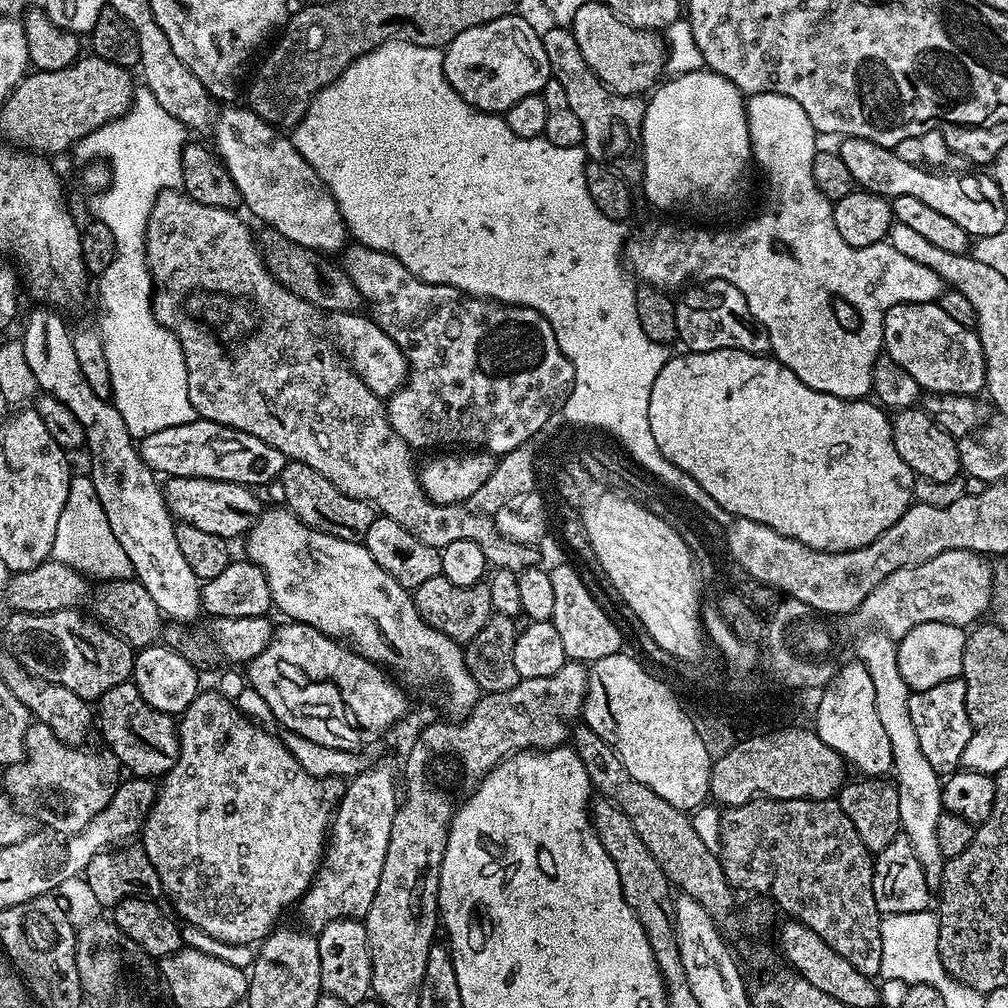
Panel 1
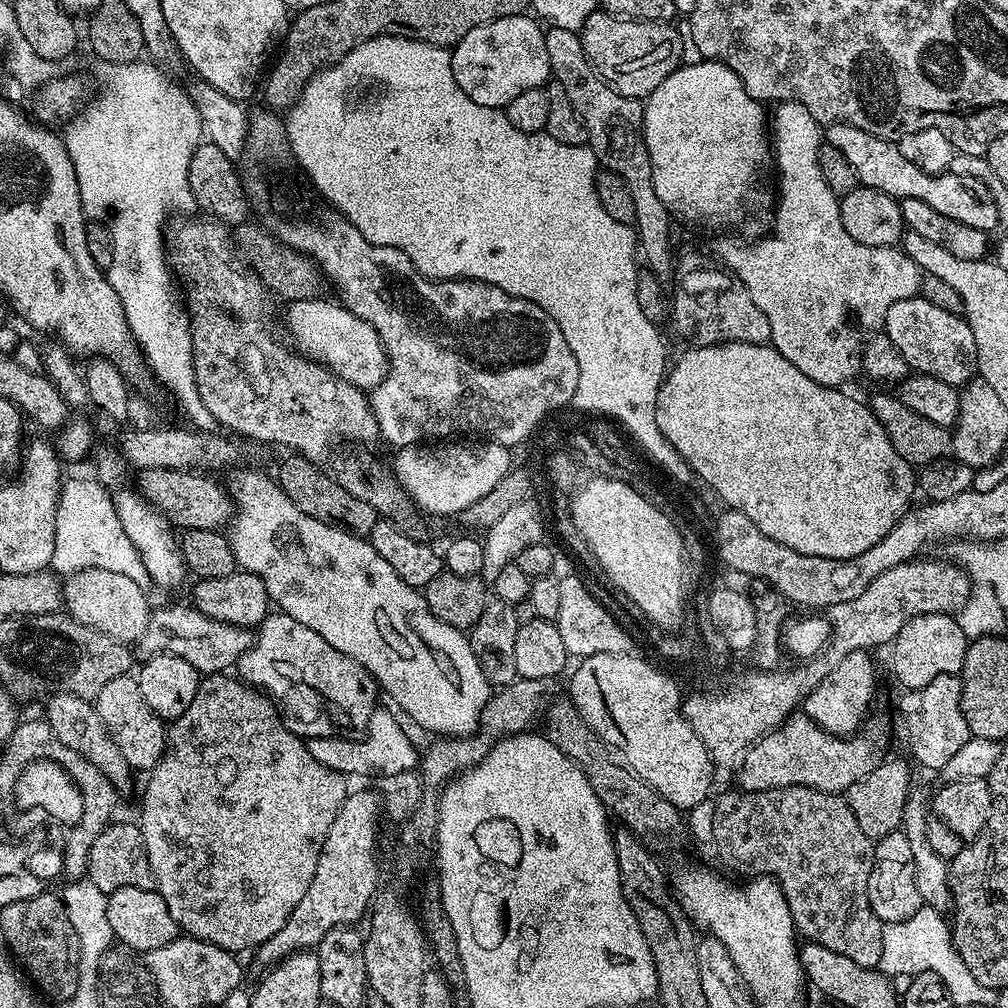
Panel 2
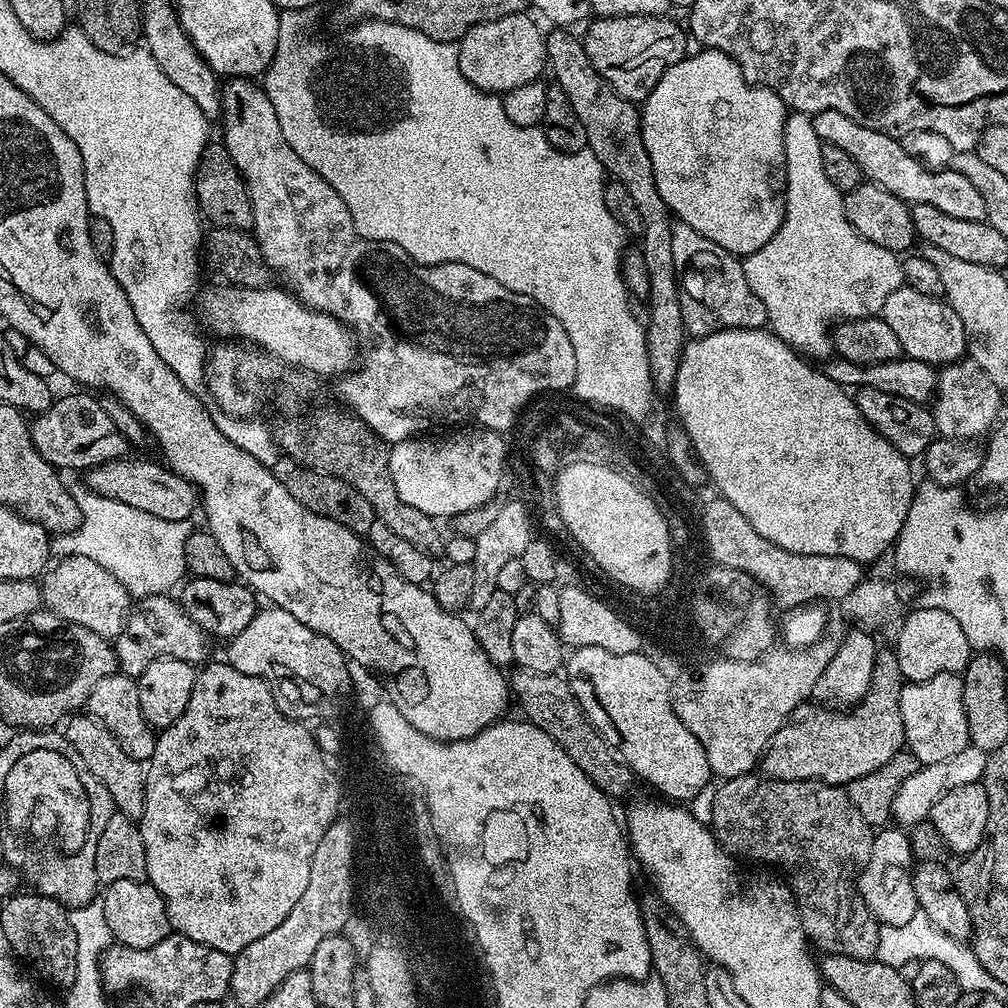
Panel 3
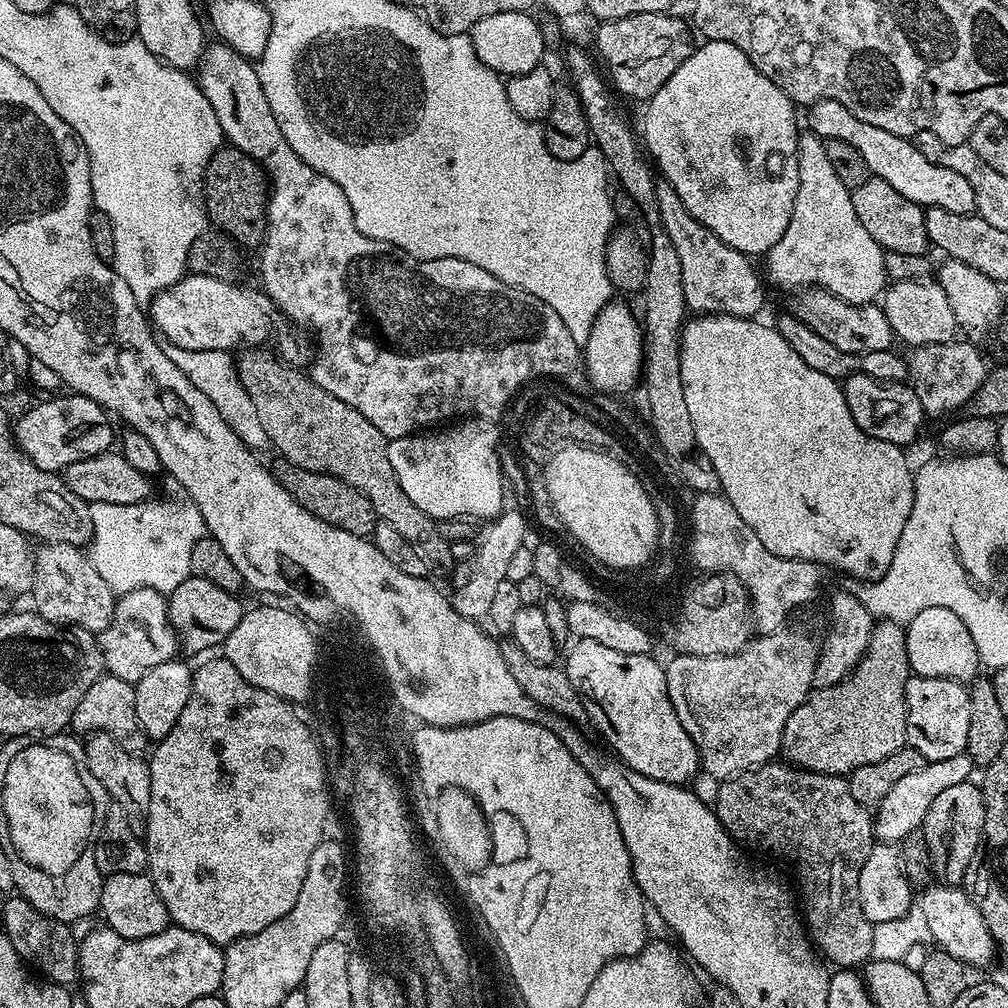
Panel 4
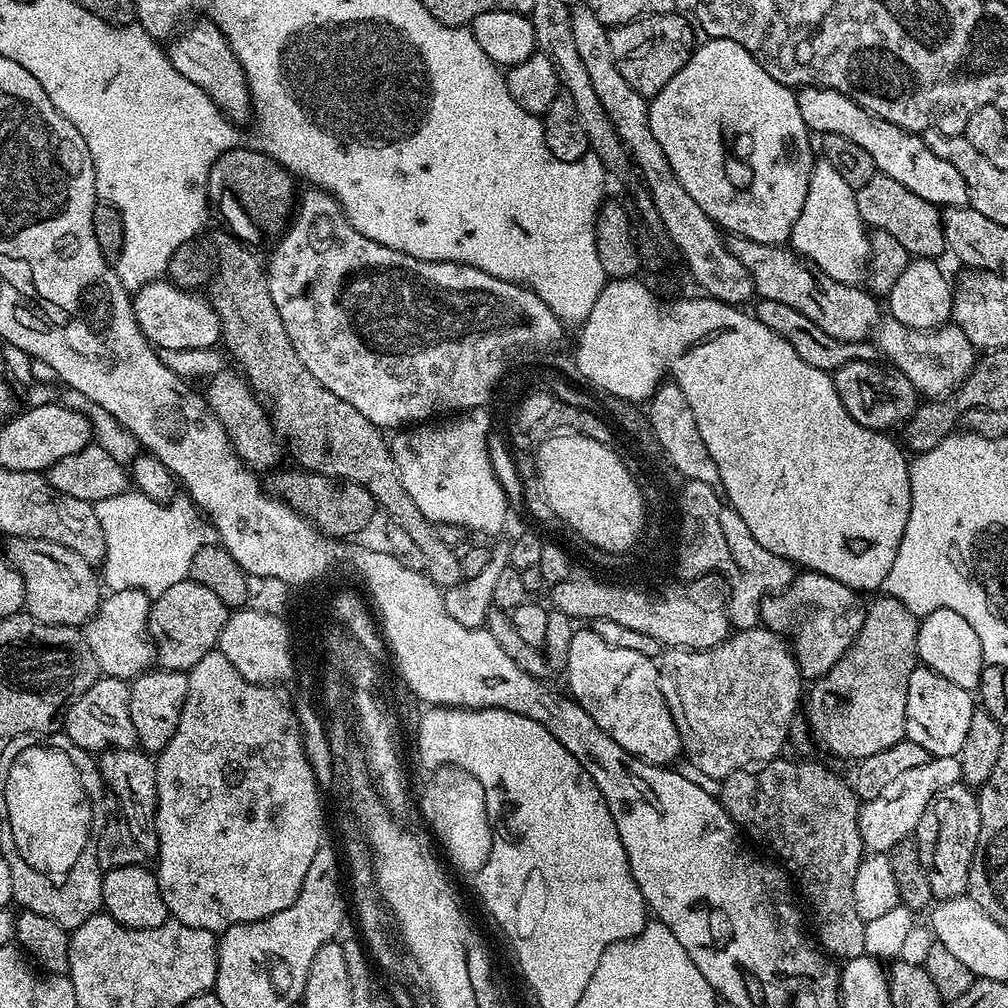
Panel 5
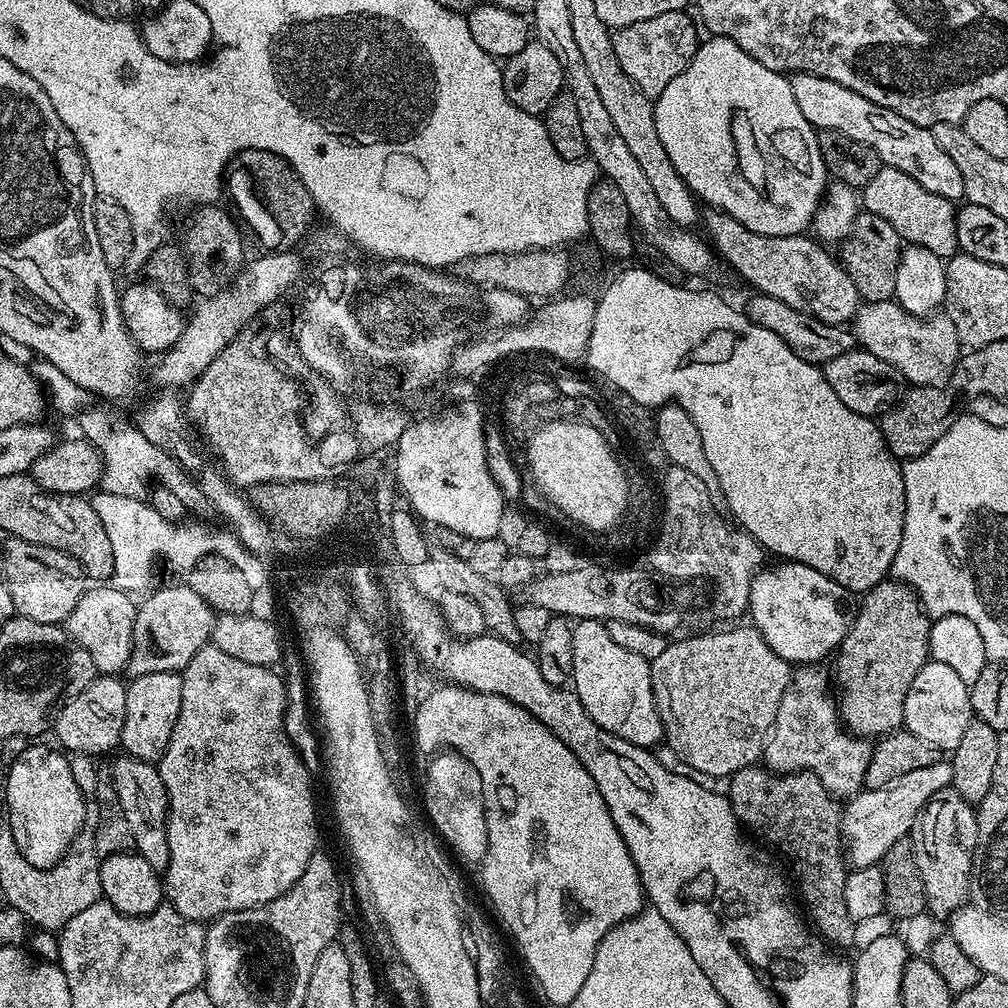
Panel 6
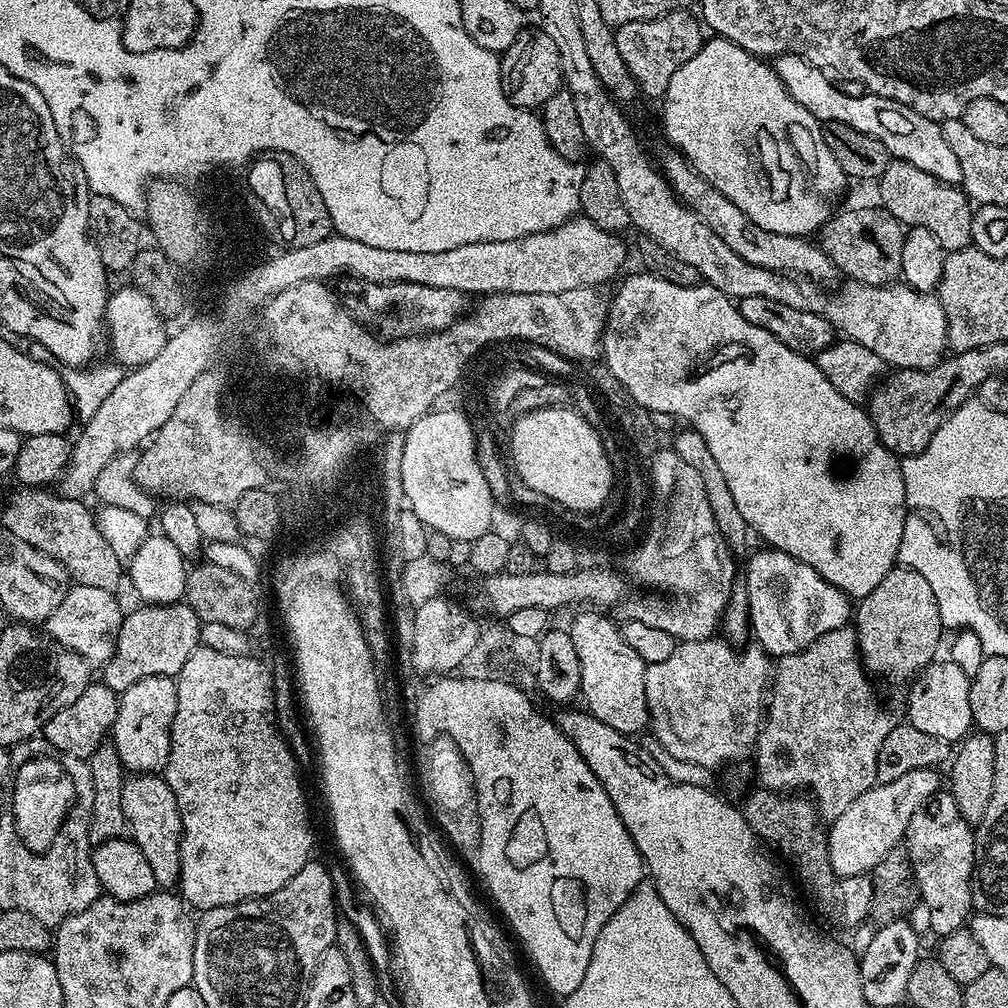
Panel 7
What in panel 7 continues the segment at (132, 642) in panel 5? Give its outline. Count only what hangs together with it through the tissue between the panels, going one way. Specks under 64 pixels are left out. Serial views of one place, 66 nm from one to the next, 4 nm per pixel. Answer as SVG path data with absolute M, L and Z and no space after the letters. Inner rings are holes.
M73 583L64 595L62 606L58 606L58 610L54 610L54 614L50 614L46 621L47 635L77 652L89 665L102 666L114 654L120 627L126 615L125 609L120 609L116 598L113 593L98 590L98 586Z

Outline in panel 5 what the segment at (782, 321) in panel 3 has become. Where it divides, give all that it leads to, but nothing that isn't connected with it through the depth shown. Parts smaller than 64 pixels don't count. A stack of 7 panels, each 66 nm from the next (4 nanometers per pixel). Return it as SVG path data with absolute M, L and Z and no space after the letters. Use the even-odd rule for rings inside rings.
M820 158L813 163L806 202L798 222L792 227L790 244L809 264L825 276L853 286L865 279L870 268L870 236L863 218L858 214L856 189L842 179L842 174Z

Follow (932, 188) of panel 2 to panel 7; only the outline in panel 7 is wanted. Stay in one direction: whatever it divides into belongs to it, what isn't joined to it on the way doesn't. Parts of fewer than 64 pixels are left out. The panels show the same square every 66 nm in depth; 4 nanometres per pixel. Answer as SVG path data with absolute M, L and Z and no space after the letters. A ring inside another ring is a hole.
M801 56L775 57L774 67L790 98L810 110L810 114L814 114L817 120L846 122L846 126L854 126L854 130L862 130L862 134L878 138L878 142L886 146L891 159L910 162L910 166L918 166L918 170L926 170L926 174L947 184L960 184L962 166L958 157L950 151L950 146L946 146L946 138L942 138L942 130L937 121L926 118L918 114L918 110L910 110L910 106L902 106L902 102L894 102L890 98L871 94L851 96L850 93L835 88L828 81L831 79L821 69L815 68Z

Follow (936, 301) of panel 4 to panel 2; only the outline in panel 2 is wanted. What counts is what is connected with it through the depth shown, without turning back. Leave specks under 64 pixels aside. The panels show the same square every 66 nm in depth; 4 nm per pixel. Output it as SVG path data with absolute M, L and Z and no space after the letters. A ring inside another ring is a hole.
M917 294L894 302L894 306L886 310L882 332L894 342L898 354L902 354L913 373L921 372L953 386L963 386L973 379L976 372L974 334L970 334L970 326L963 315L942 310Z

